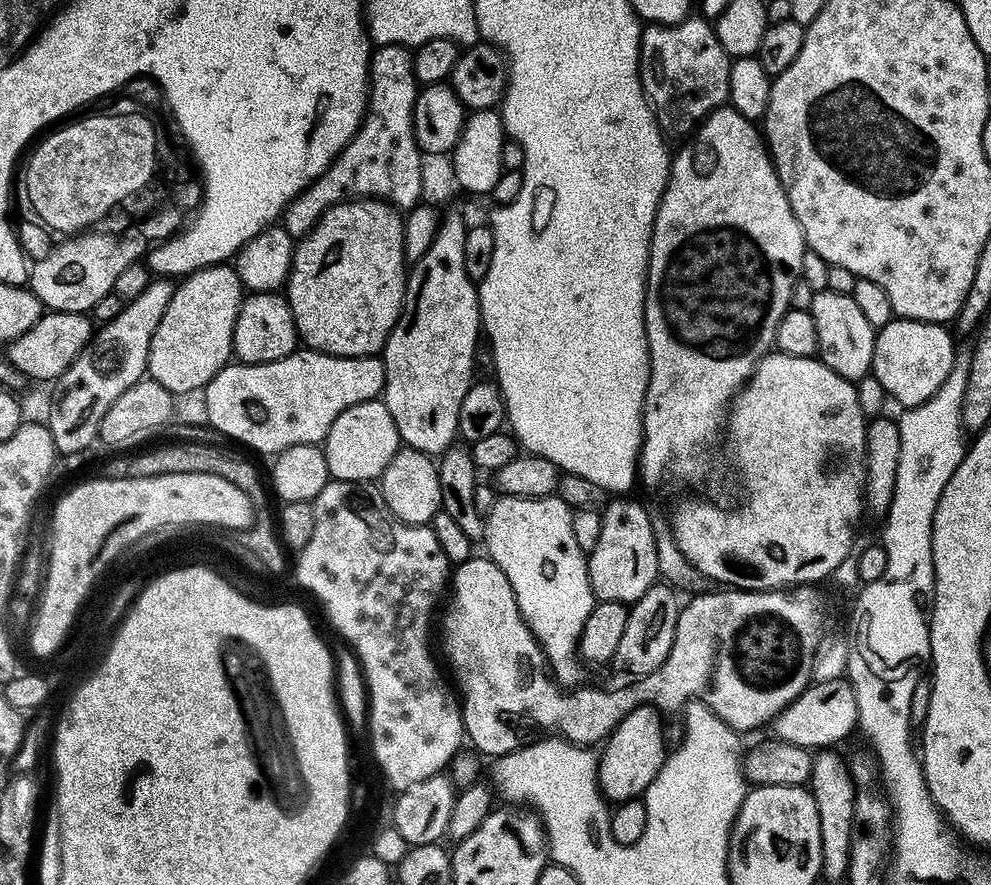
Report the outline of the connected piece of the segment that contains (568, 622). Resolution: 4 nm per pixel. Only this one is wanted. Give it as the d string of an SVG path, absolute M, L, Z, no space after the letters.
M501 495L486 516L487 555L500 567L502 574L506 574L522 618L528 623L528 629L535 634L553 677L564 686L572 686L579 681L576 679L580 676L582 664L576 655L582 626L586 626L586 618L590 618L594 603L588 580L586 553L579 548L578 541L574 538L573 513L568 503L559 498L527 500L521 496Z

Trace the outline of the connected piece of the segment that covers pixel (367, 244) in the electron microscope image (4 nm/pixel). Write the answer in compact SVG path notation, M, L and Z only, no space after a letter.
M349 200L346 204L336 204L328 208L326 214L315 224L311 232L299 241L292 249L292 270L286 281L286 299L292 317L296 323L296 334L304 340L309 349L314 352L325 352L331 356L374 356L384 351L384 343L400 317L404 305L404 291L408 285L409 265L404 259L404 216L393 208L387 200Z

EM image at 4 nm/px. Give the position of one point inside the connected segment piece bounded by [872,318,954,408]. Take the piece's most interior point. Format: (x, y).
(911, 382)

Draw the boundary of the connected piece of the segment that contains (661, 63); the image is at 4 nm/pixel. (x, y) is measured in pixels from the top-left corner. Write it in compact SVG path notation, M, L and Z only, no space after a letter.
M699 14L678 24L648 24L641 31L640 84L669 137L687 137L715 108L729 103L731 69L732 60L722 50L715 27Z

